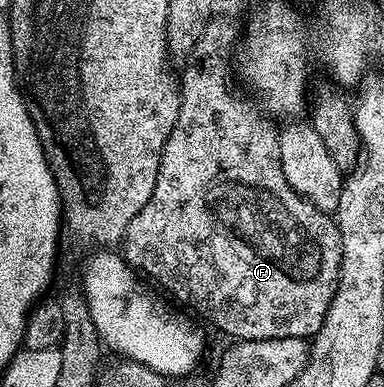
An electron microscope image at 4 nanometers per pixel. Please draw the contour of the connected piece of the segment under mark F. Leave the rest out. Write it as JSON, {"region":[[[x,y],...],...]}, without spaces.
{"region":[[[212,16],[195,45],[193,52],[195,62],[184,71],[183,81],[181,77],[179,114],[177,123],[173,123],[173,131],[163,148],[161,167],[157,171],[157,187],[153,187],[153,195],[149,195],[149,203],[145,203],[145,207],[141,207],[137,215],[133,215],[133,223],[129,223],[127,236],[121,242],[121,253],[132,269],[142,274],[144,278],[155,277],[154,284],[164,294],[172,293],[180,301],[178,302],[180,306],[188,305],[188,307],[183,306],[188,310],[196,309],[205,320],[212,321],[221,332],[228,333],[231,339],[241,341],[285,339],[286,337],[311,339],[319,332],[321,323],[331,306],[331,300],[339,287],[339,272],[343,263],[343,239],[336,220],[328,212],[318,210],[285,180],[279,150],[279,129],[271,126],[266,121],[268,120],[266,116],[259,117],[258,111],[251,106],[250,96],[247,98],[239,94],[239,89],[231,78],[231,65],[227,62],[231,45],[237,44],[238,41],[240,44],[241,25],[231,17]]]}

